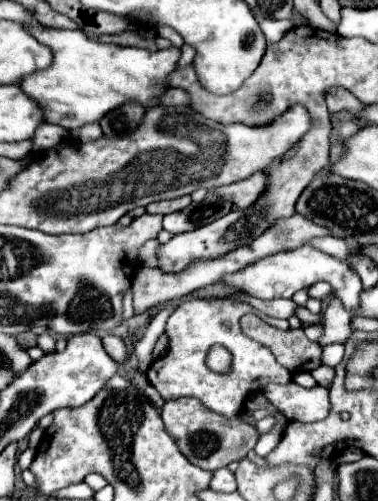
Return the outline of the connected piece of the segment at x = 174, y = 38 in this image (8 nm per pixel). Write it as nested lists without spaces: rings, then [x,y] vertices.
[[[162,25],[162,27],[158,27],[158,35],[160,37],[166,37],[172,45],[176,45],[176,47],[182,47],[184,43],[182,43],[182,37],[172,29],[172,27],[168,27],[168,25]]]

